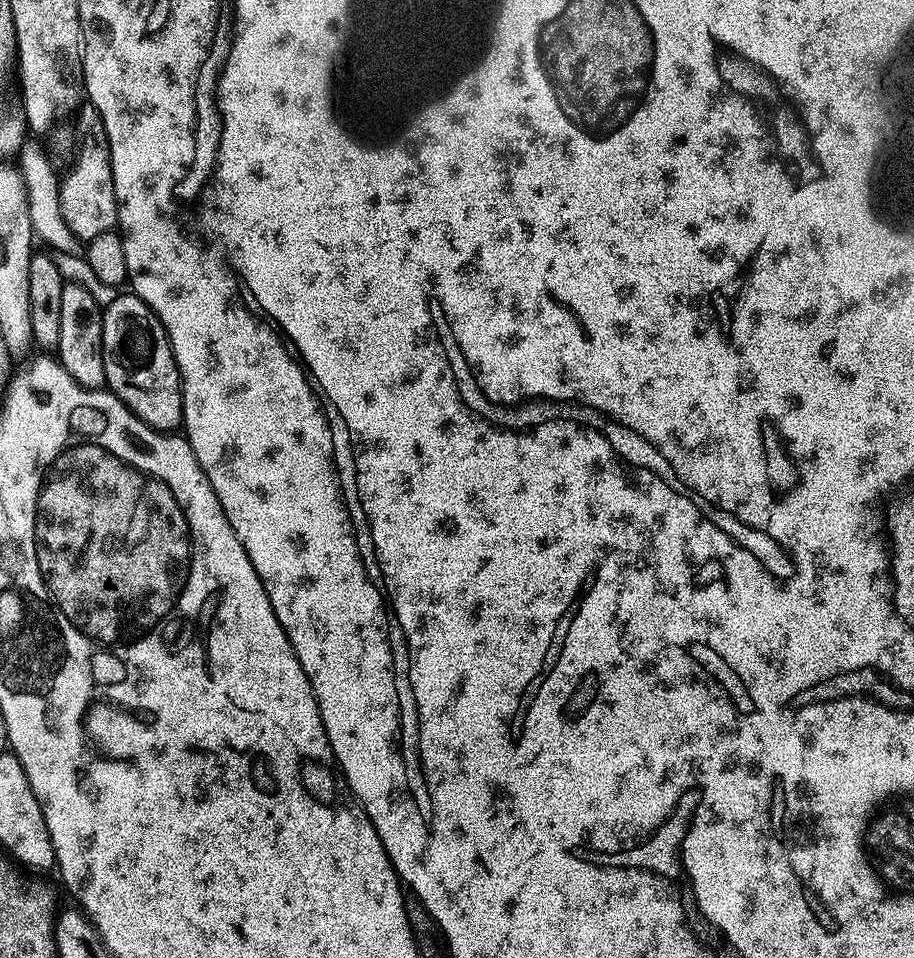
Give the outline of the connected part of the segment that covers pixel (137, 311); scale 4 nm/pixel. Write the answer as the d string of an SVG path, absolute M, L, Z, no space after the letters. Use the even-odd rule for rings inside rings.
M117 294L103 309L102 346L107 387L144 424L172 434L184 423L184 391L180 389L180 367L172 353L162 322L134 294Z

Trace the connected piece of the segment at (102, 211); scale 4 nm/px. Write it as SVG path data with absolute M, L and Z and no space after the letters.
M98 114L84 116L80 124L84 127L84 137L79 137L78 150L80 154L76 158L76 166L69 172L68 177L60 180L60 209L66 218L67 225L70 226L76 239L87 242L98 238L98 234L111 232L117 227L116 219L116 195L114 194L114 174L112 173L112 163L110 162L110 146L106 138L106 130L102 118Z

